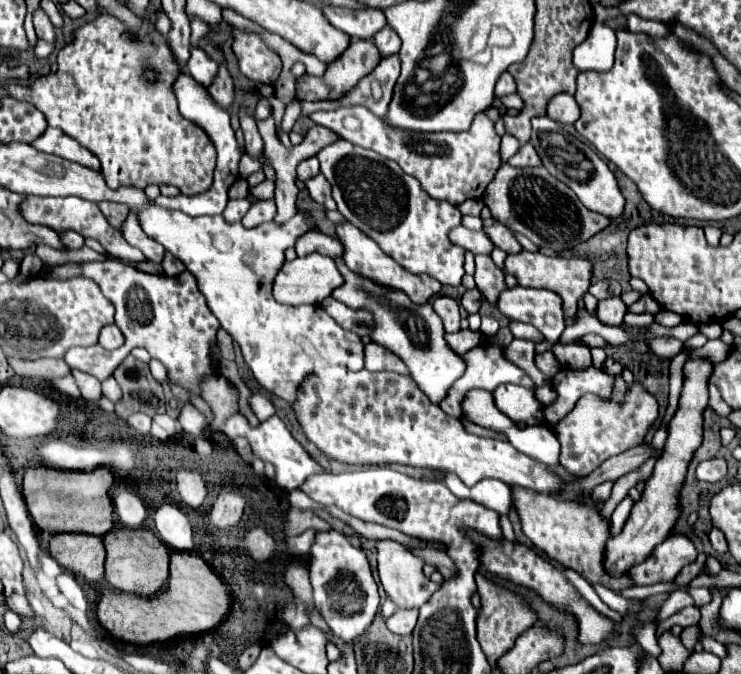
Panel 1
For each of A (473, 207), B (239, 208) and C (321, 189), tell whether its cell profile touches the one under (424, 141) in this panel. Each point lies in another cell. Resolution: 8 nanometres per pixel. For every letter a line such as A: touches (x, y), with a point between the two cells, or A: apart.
A: touches (469, 198)
B: apart
C: apart

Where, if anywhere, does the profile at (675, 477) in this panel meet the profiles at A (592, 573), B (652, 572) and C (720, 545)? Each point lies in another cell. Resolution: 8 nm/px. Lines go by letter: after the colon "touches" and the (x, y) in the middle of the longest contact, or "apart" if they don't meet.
A: touches (603, 567)
B: touches (648, 556)
C: apart

